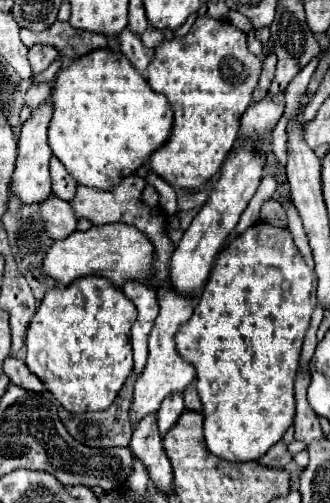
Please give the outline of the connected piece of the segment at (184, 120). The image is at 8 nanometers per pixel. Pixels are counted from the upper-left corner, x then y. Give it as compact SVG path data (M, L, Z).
M198 16L184 38L164 40L148 66L148 84L164 94L174 110L170 140L150 156L150 168L170 186L198 188L226 160L240 130L240 116L252 102L262 60L246 46L246 34L228 20Z

